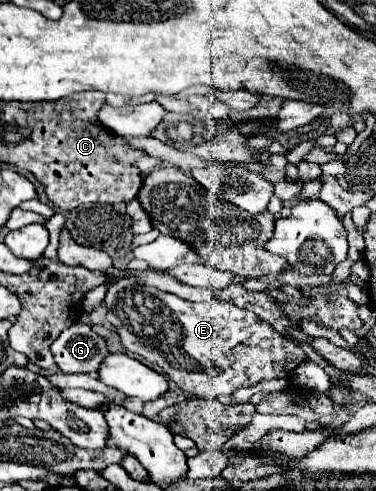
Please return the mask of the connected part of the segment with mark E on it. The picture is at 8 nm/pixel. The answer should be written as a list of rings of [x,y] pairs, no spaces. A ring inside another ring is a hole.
[[[128,276],[110,282],[104,302],[108,308],[106,318],[120,334],[122,346],[140,356],[146,364],[156,366],[180,390],[184,390],[190,396],[216,400],[222,394],[232,394],[238,388],[254,386],[260,380],[288,378],[294,372],[294,368],[306,360],[306,354],[300,346],[282,338],[282,334],[278,334],[268,322],[260,320],[254,312],[242,310],[230,302],[182,300],[154,286],[142,286],[136,278]]]

